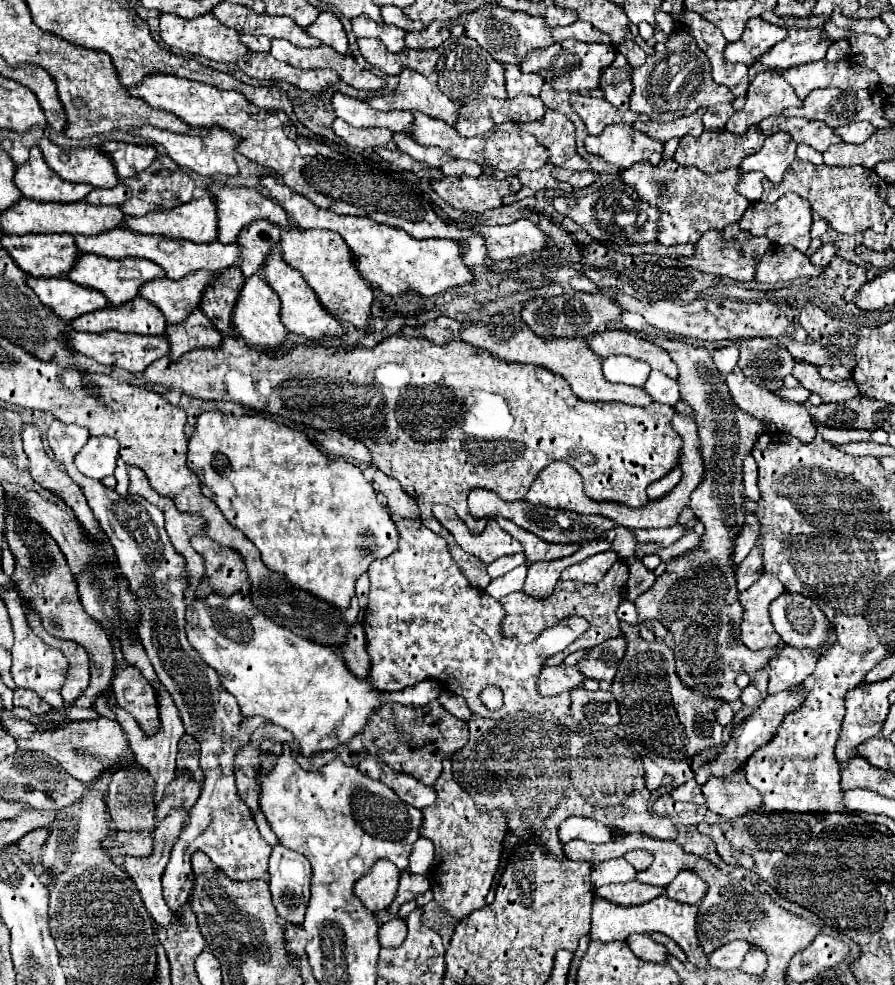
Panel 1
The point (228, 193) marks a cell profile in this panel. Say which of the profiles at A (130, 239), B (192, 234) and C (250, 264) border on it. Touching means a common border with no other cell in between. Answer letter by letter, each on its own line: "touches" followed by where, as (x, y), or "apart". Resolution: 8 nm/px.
A: touches (224, 242)
B: touches (215, 214)
C: touches (256, 220)

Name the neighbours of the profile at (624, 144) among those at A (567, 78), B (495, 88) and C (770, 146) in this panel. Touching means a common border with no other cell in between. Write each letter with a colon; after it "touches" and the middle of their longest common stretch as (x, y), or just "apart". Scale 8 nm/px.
A: apart
B: apart
C: apart

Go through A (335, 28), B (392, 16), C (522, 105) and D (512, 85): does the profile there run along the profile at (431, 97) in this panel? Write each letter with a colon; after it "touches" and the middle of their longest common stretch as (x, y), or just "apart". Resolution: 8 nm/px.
A: apart
B: apart
C: touches (457, 114)
D: apart

